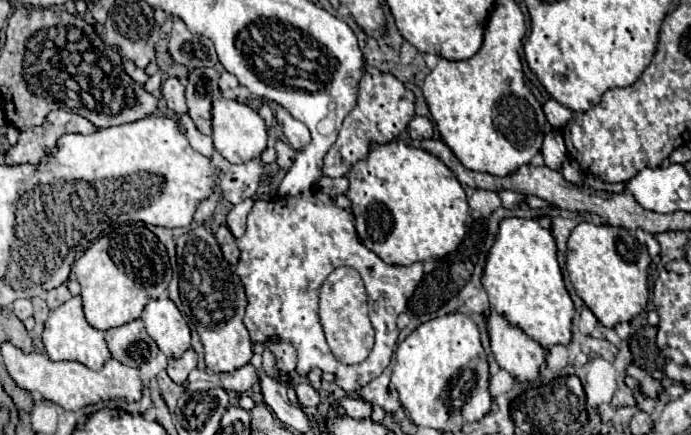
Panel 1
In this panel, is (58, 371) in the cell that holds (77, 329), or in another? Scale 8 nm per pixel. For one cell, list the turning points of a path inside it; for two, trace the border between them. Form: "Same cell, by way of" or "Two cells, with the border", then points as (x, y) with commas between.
Two cells, with the border (45, 353), (54, 362), (80, 362), (80, 364), (84, 364), (84, 366), (95, 371), (100, 371), (111, 357)

